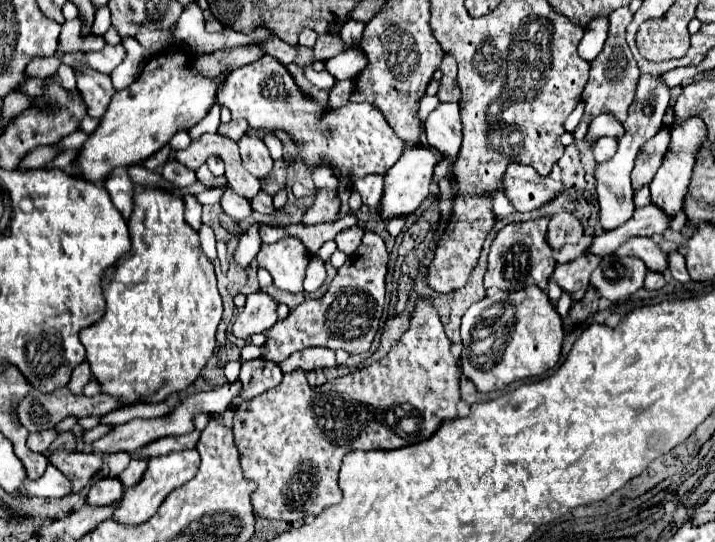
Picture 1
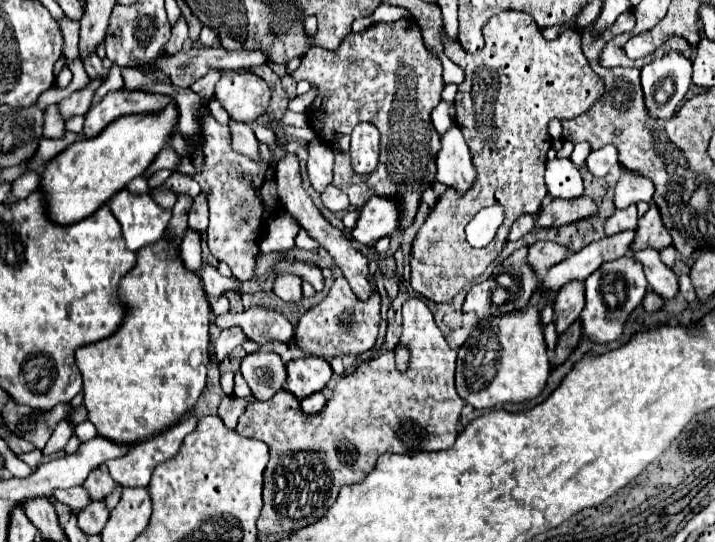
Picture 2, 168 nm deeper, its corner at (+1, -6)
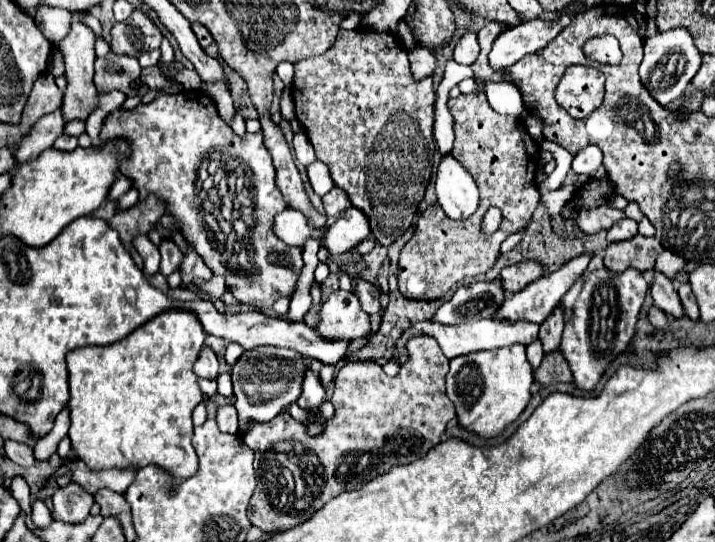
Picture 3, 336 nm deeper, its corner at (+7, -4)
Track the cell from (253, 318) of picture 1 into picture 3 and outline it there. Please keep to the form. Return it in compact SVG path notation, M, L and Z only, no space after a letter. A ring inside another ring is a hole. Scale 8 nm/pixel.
M203 346L201 354L195 362L195 374L201 378L217 378L217 368L219 368L217 354L209 346Z

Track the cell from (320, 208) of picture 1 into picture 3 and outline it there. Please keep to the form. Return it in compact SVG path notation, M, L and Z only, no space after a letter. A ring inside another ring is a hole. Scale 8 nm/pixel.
M335 186L331 192L327 192L323 196L323 206L325 206L325 214L327 216L339 216L341 212L345 212L351 206L351 202L349 202L345 190Z

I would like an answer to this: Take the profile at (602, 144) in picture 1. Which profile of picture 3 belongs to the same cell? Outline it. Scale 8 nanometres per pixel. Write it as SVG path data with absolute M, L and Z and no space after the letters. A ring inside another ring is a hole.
M587 146L583 148L575 160L573 160L573 170L577 174L585 174L585 176L593 176L597 172L597 168L601 166L603 162L603 154L597 146Z

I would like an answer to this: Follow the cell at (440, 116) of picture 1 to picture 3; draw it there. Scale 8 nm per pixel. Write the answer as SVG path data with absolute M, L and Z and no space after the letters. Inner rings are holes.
M445 154L441 158L437 180L435 180L437 202L445 210L445 214L453 220L469 218L479 204L479 190L465 166L453 158L453 154Z

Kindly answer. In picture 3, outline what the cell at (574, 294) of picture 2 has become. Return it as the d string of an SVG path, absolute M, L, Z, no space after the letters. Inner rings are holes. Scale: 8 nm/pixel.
M561 304L555 306L553 314L541 324L541 330L539 330L539 340L543 342L543 350L545 352L553 352L559 348L559 342L561 342L561 330L563 330L563 320L565 314L561 314Z

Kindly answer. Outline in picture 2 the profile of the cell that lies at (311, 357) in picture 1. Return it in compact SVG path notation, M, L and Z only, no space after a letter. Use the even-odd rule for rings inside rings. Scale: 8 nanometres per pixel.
M305 356L299 360L291 360L287 364L287 390L303 400L327 386L331 380L331 366L317 356Z

